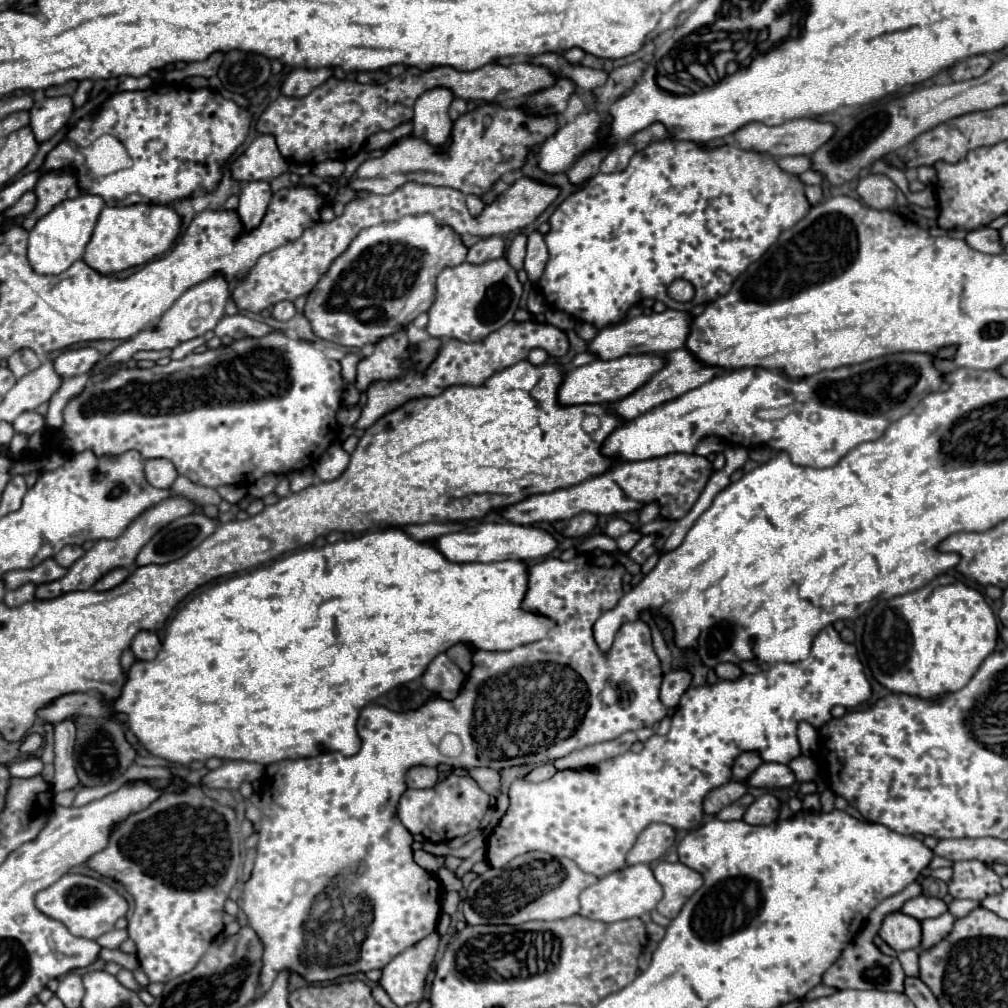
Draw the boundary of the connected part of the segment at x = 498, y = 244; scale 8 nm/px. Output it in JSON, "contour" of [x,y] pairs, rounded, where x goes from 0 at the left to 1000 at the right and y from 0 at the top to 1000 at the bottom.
{"contour":[[[481,236],[465,246],[463,258],[465,262],[477,262],[477,258],[491,258],[493,254],[501,252],[501,238],[499,236]]]}

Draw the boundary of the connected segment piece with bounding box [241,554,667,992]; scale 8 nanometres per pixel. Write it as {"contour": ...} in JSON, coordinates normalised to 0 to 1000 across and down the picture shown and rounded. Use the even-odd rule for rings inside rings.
{"contour":[[[572,550],[568,556],[559,558],[555,554],[543,554],[531,562],[527,562],[523,565],[523,589],[519,593],[519,603],[523,605],[535,605],[533,609],[545,613],[547,617],[551,617],[551,621],[545,625],[545,629],[529,639],[523,641],[515,641],[511,645],[505,647],[481,647],[471,643],[469,639],[463,639],[463,643],[469,649],[469,663],[461,673],[461,679],[457,683],[457,687],[453,688],[453,692],[449,694],[439,694],[436,688],[426,692],[420,700],[416,700],[414,704],[404,704],[404,706],[388,706],[382,700],[374,700],[374,698],[366,698],[358,704],[356,714],[354,714],[354,728],[358,732],[358,744],[350,750],[340,750],[336,746],[322,746],[311,752],[295,752],[295,754],[281,754],[281,756],[273,756],[267,758],[265,762],[261,762],[259,768],[259,778],[261,784],[265,782],[263,790],[267,792],[265,796],[265,804],[261,802],[261,810],[259,810],[259,823],[257,823],[257,837],[255,837],[255,851],[253,851],[253,861],[251,867],[247,871],[247,875],[243,877],[241,883],[241,905],[245,909],[247,919],[255,925],[255,929],[259,929],[259,937],[263,937],[263,944],[261,944],[261,958],[259,958],[259,972],[257,972],[257,982],[265,984],[273,972],[273,968],[279,962],[289,962],[299,966],[299,970],[303,970],[305,974],[326,974],[332,972],[336,968],[344,968],[344,966],[356,966],[356,964],[366,964],[366,962],[376,962],[382,956],[386,956],[394,946],[398,946],[400,942],[404,942],[406,938],[414,937],[416,933],[420,933],[422,929],[426,929],[426,925],[432,923],[434,913],[436,913],[436,905],[438,905],[438,889],[439,889],[439,881],[436,877],[436,873],[428,867],[422,865],[422,861],[418,861],[412,853],[410,853],[410,827],[398,817],[398,813],[394,813],[394,794],[398,792],[398,788],[404,784],[402,782],[402,766],[406,766],[406,762],[410,760],[430,760],[434,762],[436,758],[447,758],[447,760],[459,760],[459,762],[471,762],[471,760],[483,760],[483,762],[491,762],[491,764],[499,764],[499,762],[507,762],[507,760],[527,760],[527,758],[539,758],[539,756],[549,756],[553,752],[559,752],[570,744],[578,744],[582,740],[594,738],[594,736],[602,736],[602,734],[610,734],[612,730],[616,730],[618,726],[624,724],[634,724],[640,720],[648,720],[650,716],[654,716],[660,710],[660,700],[654,694],[654,681],[658,675],[656,669],[656,659],[652,649],[648,647],[648,639],[646,639],[646,625],[640,617],[622,617],[618,619],[618,623],[612,627],[610,631],[610,639],[606,643],[606,647],[602,651],[596,649],[596,645],[592,643],[590,635],[588,635],[588,619],[590,615],[600,607],[606,605],[612,595],[618,591],[616,585],[616,573],[618,573],[620,563],[604,550],[596,550],[596,552],[588,552],[588,550]]]}

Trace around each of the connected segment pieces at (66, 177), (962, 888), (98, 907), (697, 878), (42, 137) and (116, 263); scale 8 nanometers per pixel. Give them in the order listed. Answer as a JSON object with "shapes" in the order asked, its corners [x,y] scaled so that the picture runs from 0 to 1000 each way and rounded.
{"shapes":[[[[70,169],[43,173],[35,185],[37,202],[35,202],[33,210],[29,210],[29,214],[23,216],[21,224],[29,230],[29,226],[33,226],[33,222],[37,222],[37,214],[45,214],[45,210],[49,210],[49,206],[55,206],[57,202],[61,202],[61,198],[70,198],[70,196],[76,196],[78,192],[80,192],[80,188],[78,188],[76,179]]],[[[955,853],[945,857],[945,869],[941,873],[941,887],[945,891],[963,891],[975,893],[977,889],[993,887],[991,869],[981,863],[971,853]]],[[[82,867],[61,869],[59,875],[41,883],[39,889],[35,889],[35,899],[45,909],[63,915],[72,929],[80,929],[80,931],[88,931],[88,933],[96,933],[104,925],[112,923],[114,915],[120,909],[124,909],[128,903],[126,893],[118,885],[114,885],[112,881],[102,877],[100,873],[88,871]]],[[[654,855],[648,867],[650,873],[658,879],[658,891],[652,897],[652,903],[662,911],[670,911],[686,887],[697,877],[695,867],[676,855]]],[[[68,95],[59,97],[43,97],[41,101],[35,101],[29,109],[31,113],[31,129],[35,133],[35,139],[41,143],[49,139],[59,127],[66,123],[72,111],[72,101]]],[[[134,202],[124,206],[104,204],[102,210],[98,212],[92,234],[84,246],[82,258],[102,274],[142,264],[170,246],[170,242],[178,232],[178,226],[180,218],[170,204],[154,204],[154,202]]]]}

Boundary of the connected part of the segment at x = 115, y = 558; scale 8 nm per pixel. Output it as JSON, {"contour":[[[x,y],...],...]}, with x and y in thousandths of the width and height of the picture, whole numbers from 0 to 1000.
{"contour":[[[170,492],[162,498],[158,498],[156,502],[144,506],[126,526],[122,532],[114,534],[114,536],[98,536],[88,548],[84,548],[84,552],[80,556],[76,556],[68,565],[66,569],[61,573],[61,575],[55,575],[55,577],[49,577],[49,579],[41,579],[37,581],[37,595],[51,595],[51,593],[57,593],[61,589],[66,589],[66,587],[76,587],[76,585],[88,585],[98,573],[102,573],[106,567],[114,565],[114,563],[130,563],[138,546],[154,532],[154,528],[158,528],[164,520],[180,514],[180,512],[186,512],[191,508],[191,500],[184,494],[178,494],[178,492]]]}

